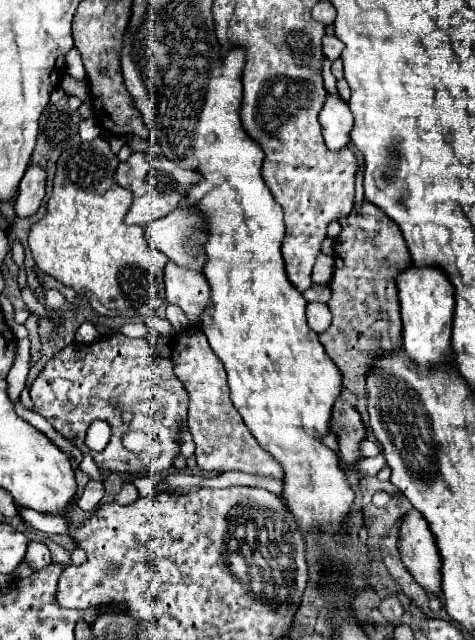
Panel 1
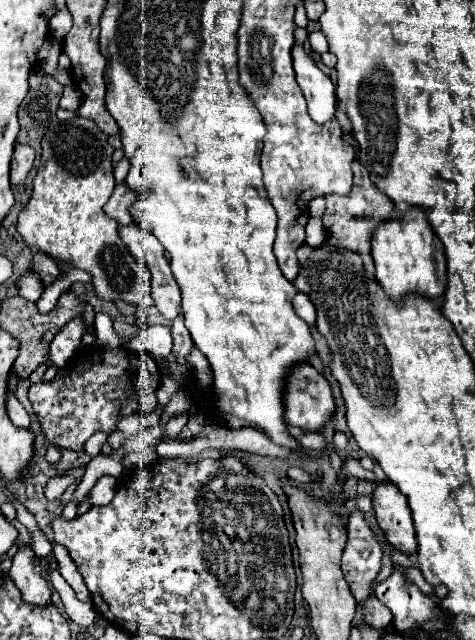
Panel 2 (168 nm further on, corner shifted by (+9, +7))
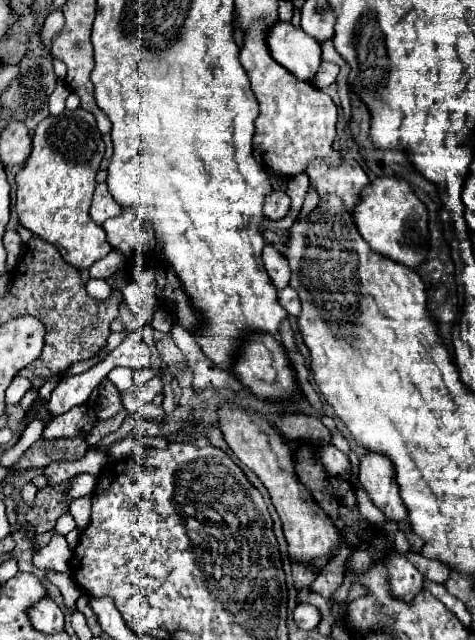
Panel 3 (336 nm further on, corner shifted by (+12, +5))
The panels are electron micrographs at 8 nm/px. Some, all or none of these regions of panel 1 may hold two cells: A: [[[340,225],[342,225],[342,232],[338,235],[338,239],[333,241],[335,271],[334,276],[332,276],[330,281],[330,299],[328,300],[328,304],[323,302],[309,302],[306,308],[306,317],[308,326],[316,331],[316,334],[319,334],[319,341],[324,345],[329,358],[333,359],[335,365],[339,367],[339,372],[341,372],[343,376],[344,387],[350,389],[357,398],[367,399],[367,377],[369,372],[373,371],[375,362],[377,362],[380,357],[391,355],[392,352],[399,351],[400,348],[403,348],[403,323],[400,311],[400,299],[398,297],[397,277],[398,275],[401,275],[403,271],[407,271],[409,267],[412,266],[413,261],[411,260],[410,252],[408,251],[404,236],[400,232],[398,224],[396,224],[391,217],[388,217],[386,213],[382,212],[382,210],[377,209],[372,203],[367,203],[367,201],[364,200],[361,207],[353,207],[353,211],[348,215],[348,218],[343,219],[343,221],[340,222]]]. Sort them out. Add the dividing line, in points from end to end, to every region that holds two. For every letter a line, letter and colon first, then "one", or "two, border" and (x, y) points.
A: two, border (328, 304), (327, 306), (332, 317), (329, 325), (319, 334)

